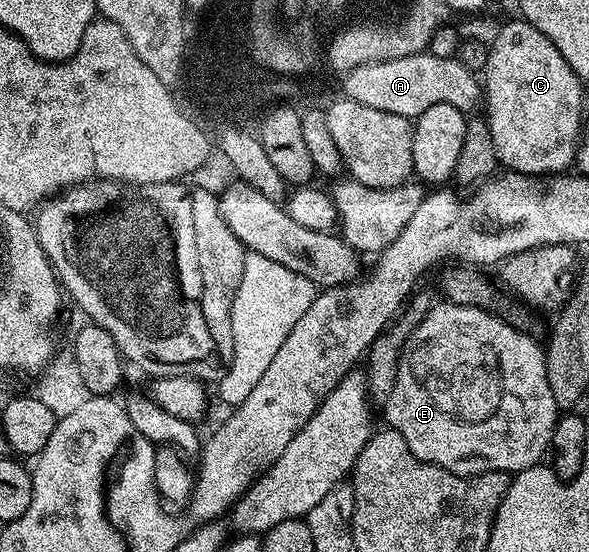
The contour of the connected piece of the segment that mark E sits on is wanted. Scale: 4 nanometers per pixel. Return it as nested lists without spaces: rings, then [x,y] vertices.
[[[443,300],[441,304],[435,304],[433,308],[430,308],[426,318],[412,331],[402,349],[399,367],[396,371],[395,386],[384,406],[386,417],[390,420],[387,421],[389,428],[400,431],[400,435],[404,435],[404,443],[408,443],[412,455],[416,455],[421,461],[426,461],[430,465],[439,465],[441,469],[446,469],[450,473],[463,475],[509,473],[513,475],[539,464],[545,458],[542,456],[547,456],[552,431],[560,420],[560,410],[548,385],[545,348],[541,344],[538,346],[528,334],[521,333],[520,330],[513,329],[510,325],[505,325],[498,317],[493,317],[493,312],[487,311],[485,308],[458,306],[448,300]]]

